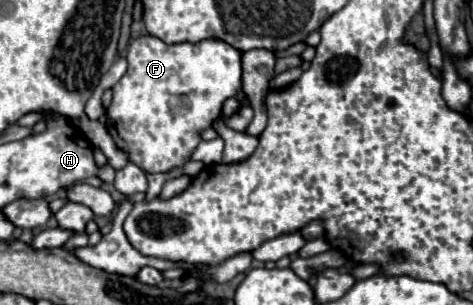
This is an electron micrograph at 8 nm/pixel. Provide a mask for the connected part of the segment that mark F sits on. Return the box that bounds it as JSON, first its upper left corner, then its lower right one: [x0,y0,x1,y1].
[106,35,242,173]

